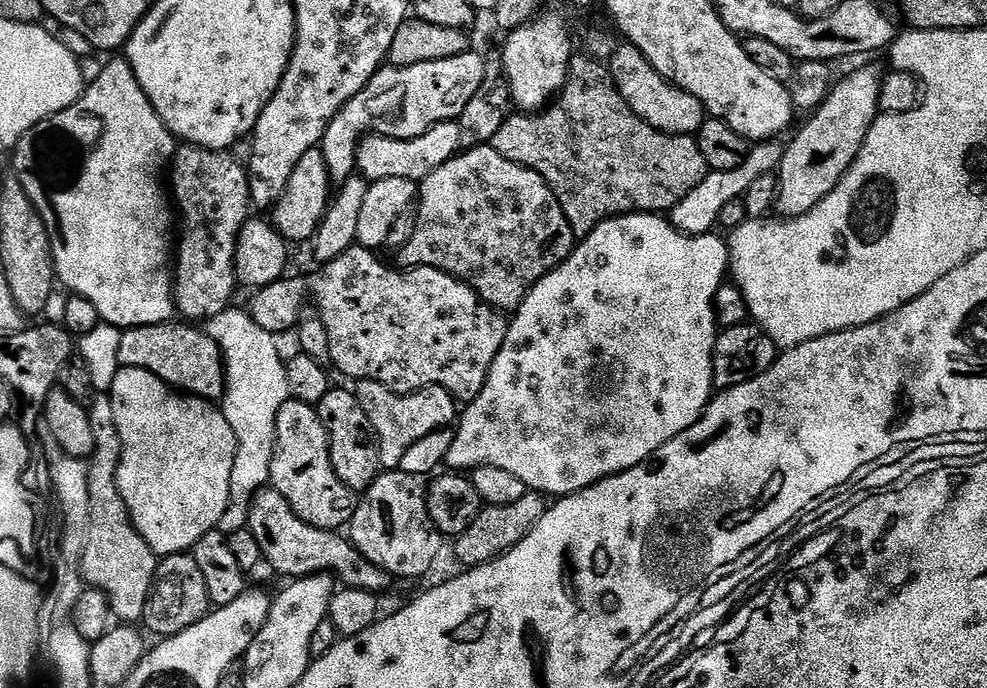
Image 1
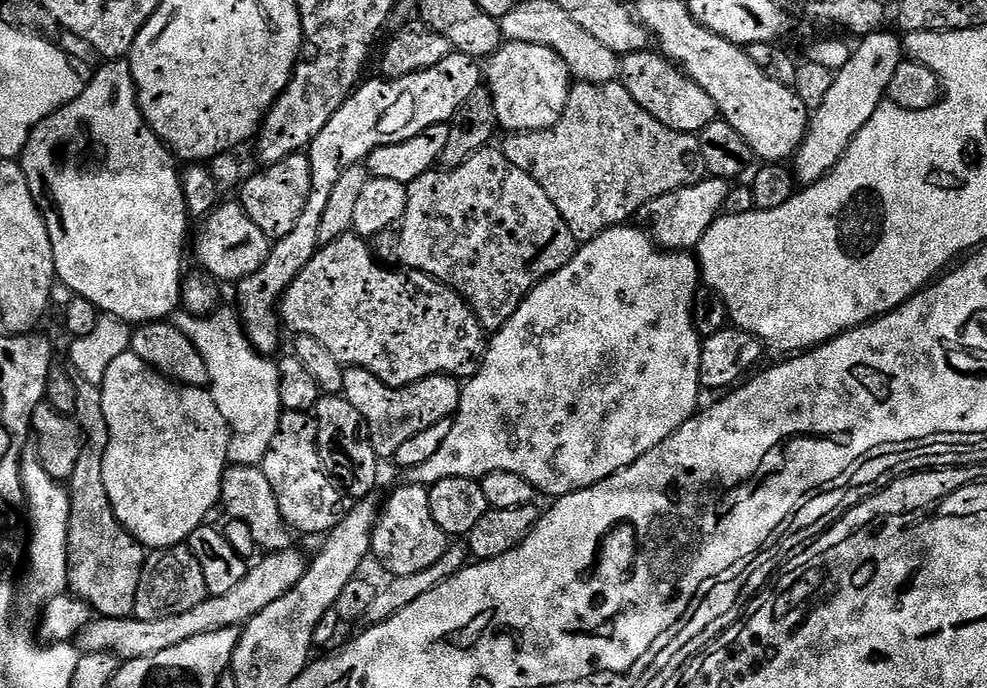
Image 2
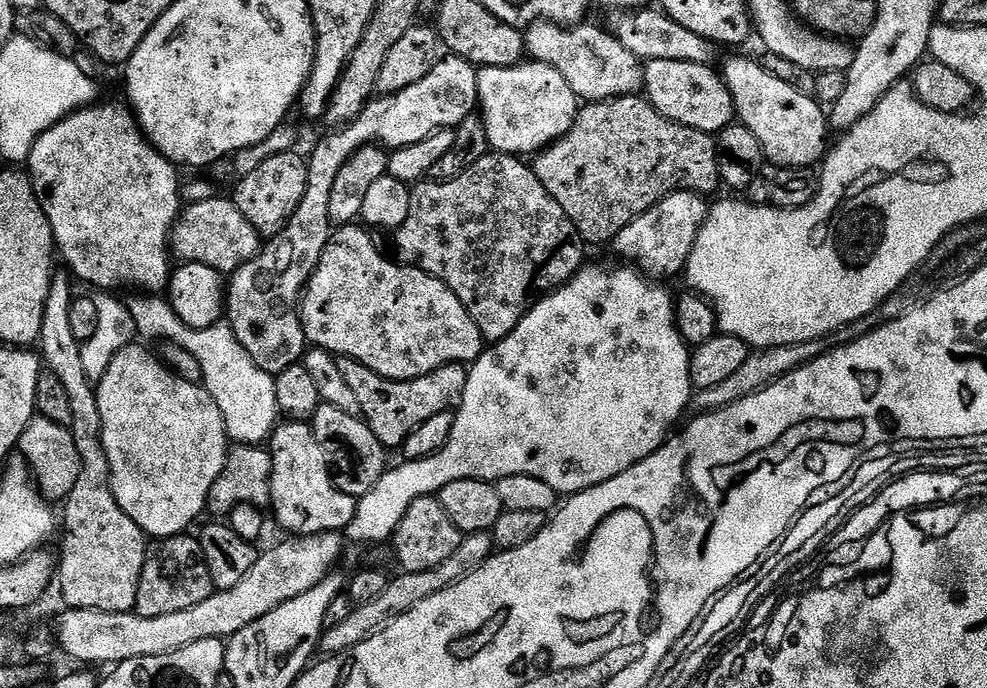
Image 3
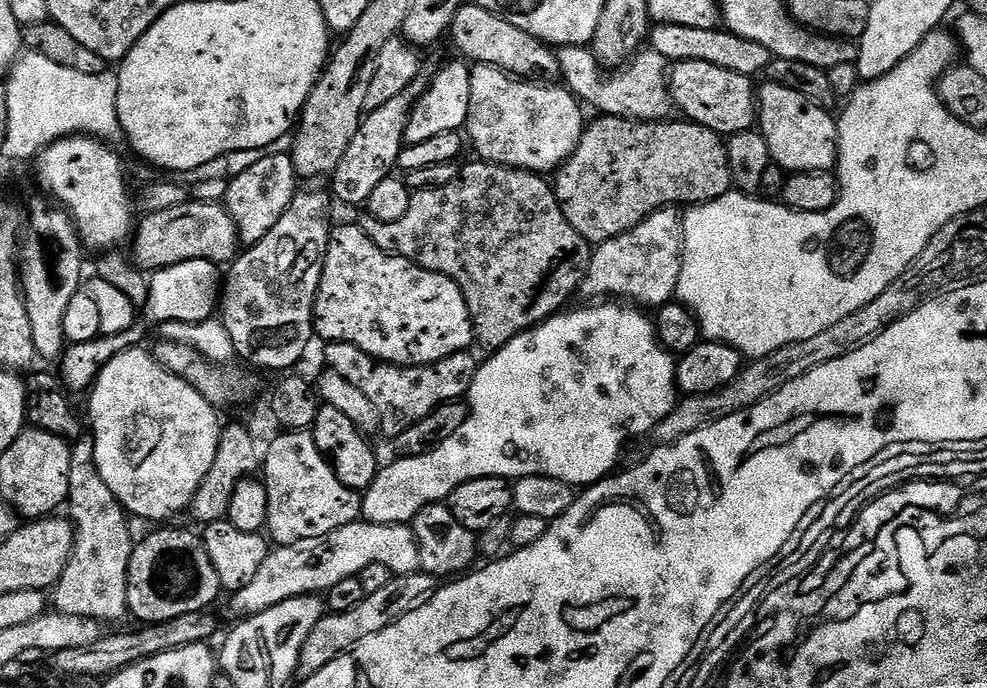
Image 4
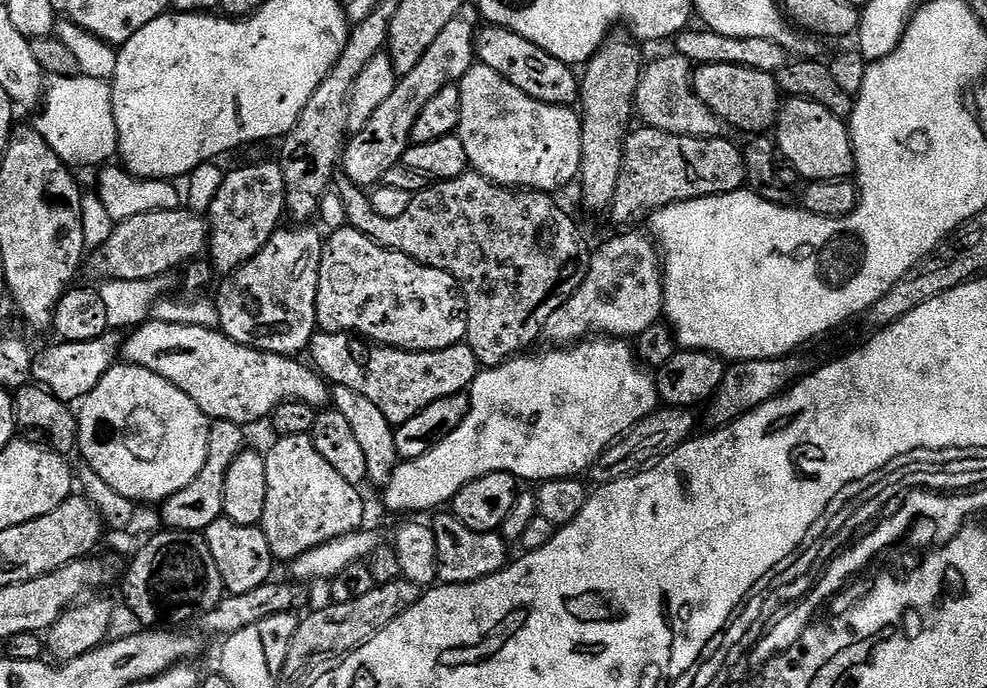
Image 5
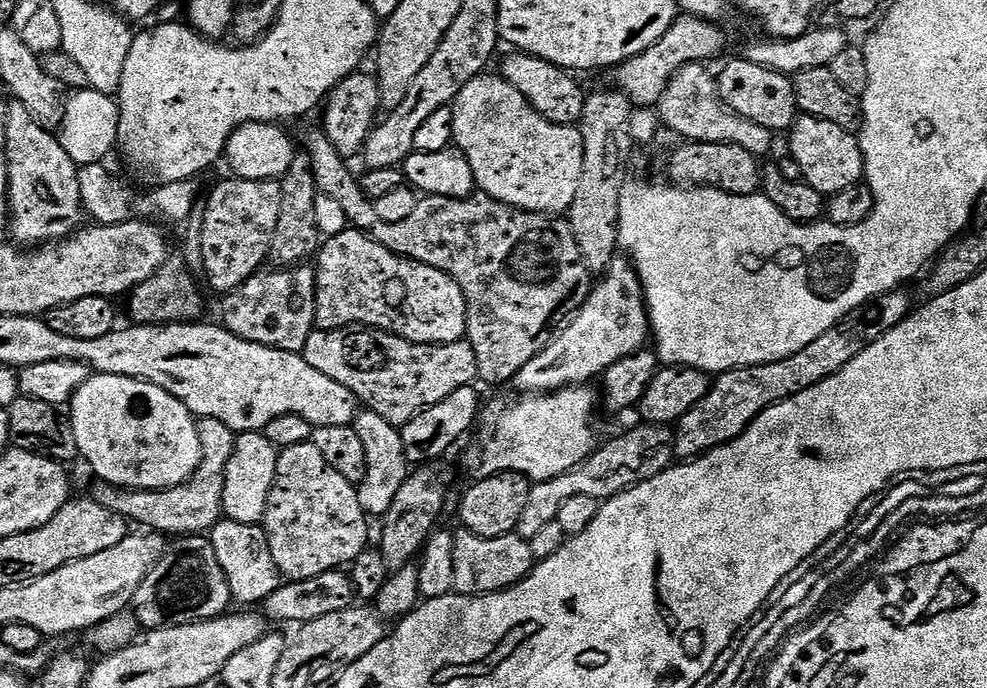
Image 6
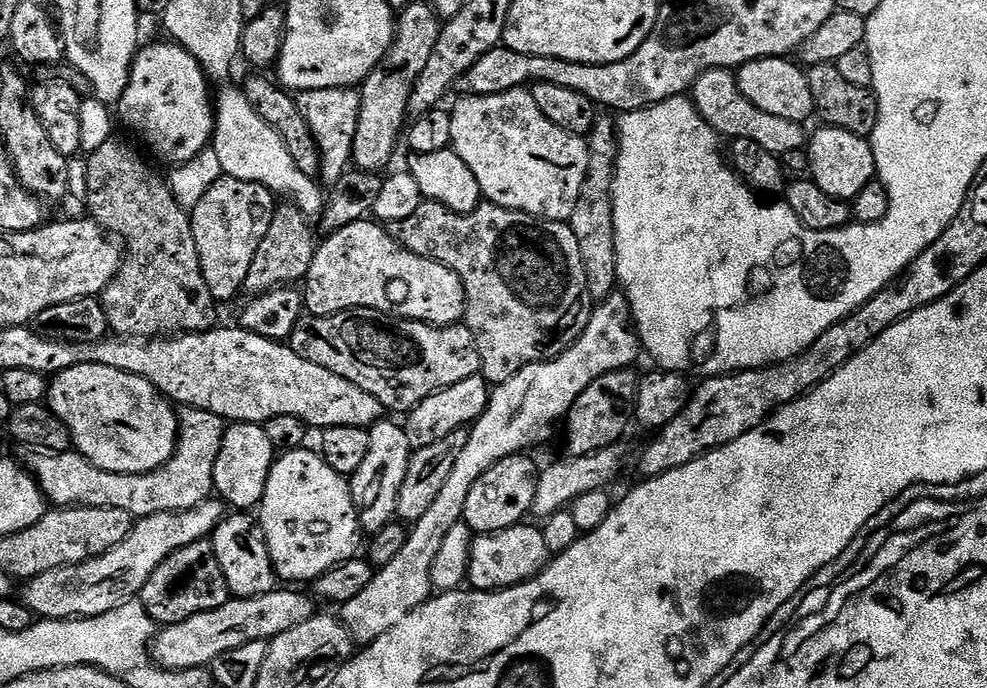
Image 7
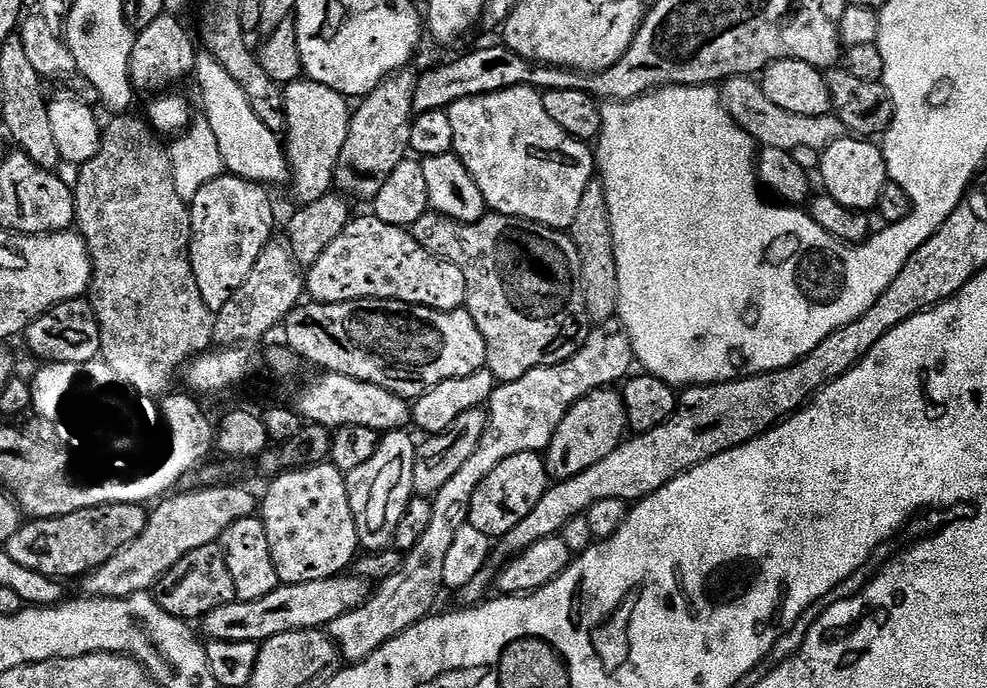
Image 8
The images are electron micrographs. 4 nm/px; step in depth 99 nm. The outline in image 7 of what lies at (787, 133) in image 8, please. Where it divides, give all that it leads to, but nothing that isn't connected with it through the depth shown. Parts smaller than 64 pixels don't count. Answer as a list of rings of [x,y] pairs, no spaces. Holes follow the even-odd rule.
[[[712,68],[702,73],[690,89],[690,99],[702,114],[704,121],[720,133],[721,137],[758,142],[762,150],[770,150],[770,154],[778,157],[789,153],[790,150],[805,147],[805,125],[790,122],[790,118],[778,118],[775,114],[768,114],[766,110],[758,110],[758,106],[754,106],[754,102],[750,102],[750,98],[742,94],[733,69]]]

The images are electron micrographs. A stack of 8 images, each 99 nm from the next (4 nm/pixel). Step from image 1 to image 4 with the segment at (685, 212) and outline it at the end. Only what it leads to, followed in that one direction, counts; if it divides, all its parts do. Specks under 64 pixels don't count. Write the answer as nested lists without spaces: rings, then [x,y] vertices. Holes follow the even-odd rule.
[[[673,206],[670,208],[659,208],[656,212],[651,212],[642,222],[638,222],[638,226],[634,226],[634,230],[626,230],[626,234],[618,234],[618,238],[610,238],[606,242],[595,245],[592,257],[590,258],[590,266],[586,270],[583,282],[580,283],[578,289],[579,295],[582,297],[589,296],[587,299],[592,302],[600,302],[605,298],[615,298],[620,302],[627,302],[632,306],[639,306],[641,309],[651,310],[660,309],[663,304],[673,303],[676,296],[676,287],[678,286],[678,278],[682,274],[682,262],[684,261],[684,221],[682,212],[679,207]]]

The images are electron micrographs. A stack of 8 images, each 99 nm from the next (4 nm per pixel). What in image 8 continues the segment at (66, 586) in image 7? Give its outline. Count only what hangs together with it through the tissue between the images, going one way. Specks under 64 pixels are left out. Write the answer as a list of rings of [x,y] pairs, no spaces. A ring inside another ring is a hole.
[[[227,482],[221,483],[215,488],[180,490],[175,494],[169,494],[149,511],[146,530],[142,530],[142,534],[138,538],[134,538],[134,542],[130,542],[130,546],[126,546],[121,552],[114,554],[114,558],[110,558],[110,562],[98,566],[93,572],[89,572],[87,576],[83,577],[83,595],[126,598],[136,592],[148,592],[155,589],[156,583],[164,577],[166,570],[170,570],[170,566],[174,566],[174,562],[182,562],[182,558],[186,558],[186,554],[190,554],[190,550],[198,550],[198,546],[217,543],[221,534],[230,530],[230,526],[234,526],[234,522],[238,522],[238,518],[250,518],[257,515],[257,512],[258,496],[255,496],[248,488],[239,488],[238,485],[227,484]]]

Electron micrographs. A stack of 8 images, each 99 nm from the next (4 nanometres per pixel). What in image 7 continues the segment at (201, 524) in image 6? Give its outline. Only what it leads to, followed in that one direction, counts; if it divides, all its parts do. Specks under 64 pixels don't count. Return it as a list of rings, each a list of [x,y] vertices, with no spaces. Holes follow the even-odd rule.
[[[181,407],[178,412],[180,436],[176,440],[176,453],[161,468],[146,474],[114,474],[102,470],[90,463],[80,452],[33,452],[27,453],[26,467],[40,483],[44,491],[44,499],[56,508],[113,508],[126,510],[134,518],[150,514],[166,514],[167,512],[185,512],[198,506],[203,500],[213,495],[214,462],[218,462],[218,450],[222,450],[222,438],[226,421],[221,416],[210,414],[210,410]]]

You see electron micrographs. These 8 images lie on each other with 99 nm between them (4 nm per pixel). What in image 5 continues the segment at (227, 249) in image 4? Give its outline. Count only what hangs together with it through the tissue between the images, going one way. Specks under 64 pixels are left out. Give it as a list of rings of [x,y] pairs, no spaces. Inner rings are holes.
[[[184,206],[138,214],[129,220],[119,221],[113,228],[116,229],[109,234],[108,241],[96,256],[96,268],[104,278],[152,279],[167,272],[176,272],[203,257],[210,243],[209,221]]]

